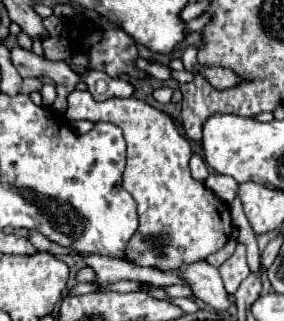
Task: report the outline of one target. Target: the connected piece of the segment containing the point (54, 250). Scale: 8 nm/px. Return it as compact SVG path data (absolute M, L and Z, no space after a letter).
M29 230L27 238L29 238L29 242L31 242L37 250L47 250L47 252L51 252L51 254L69 254L69 252L73 252L73 250L69 250L69 248L63 248L63 246L59 246L59 244L49 242L49 240L47 240L45 236L41 236L37 230Z

